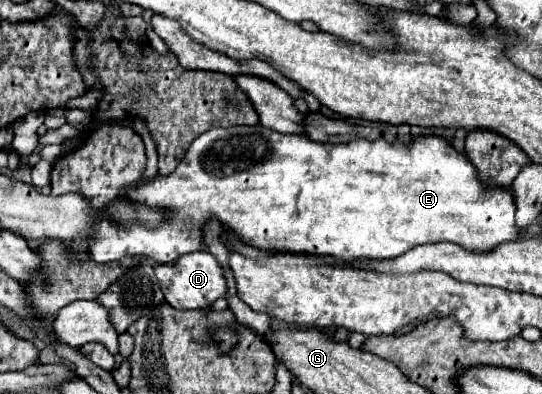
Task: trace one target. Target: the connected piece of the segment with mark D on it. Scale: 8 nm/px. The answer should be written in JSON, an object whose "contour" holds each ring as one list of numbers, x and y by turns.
{"contour":[[197,251,181,255,173,263,163,263,155,267,161,291,165,295,165,301,173,305,175,309,205,309,213,305,217,299,227,295,227,279,225,271,219,265,219,261,209,251]]}

